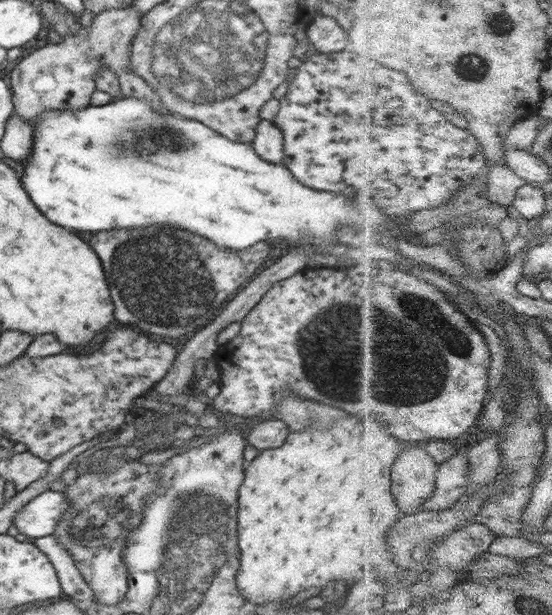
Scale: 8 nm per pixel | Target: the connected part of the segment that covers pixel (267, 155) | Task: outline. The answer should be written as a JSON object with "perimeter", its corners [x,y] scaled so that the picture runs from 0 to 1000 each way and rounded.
{"perimeter":[[[471,195],[457,228],[458,244],[484,263],[513,265],[513,216],[486,195]]]}

